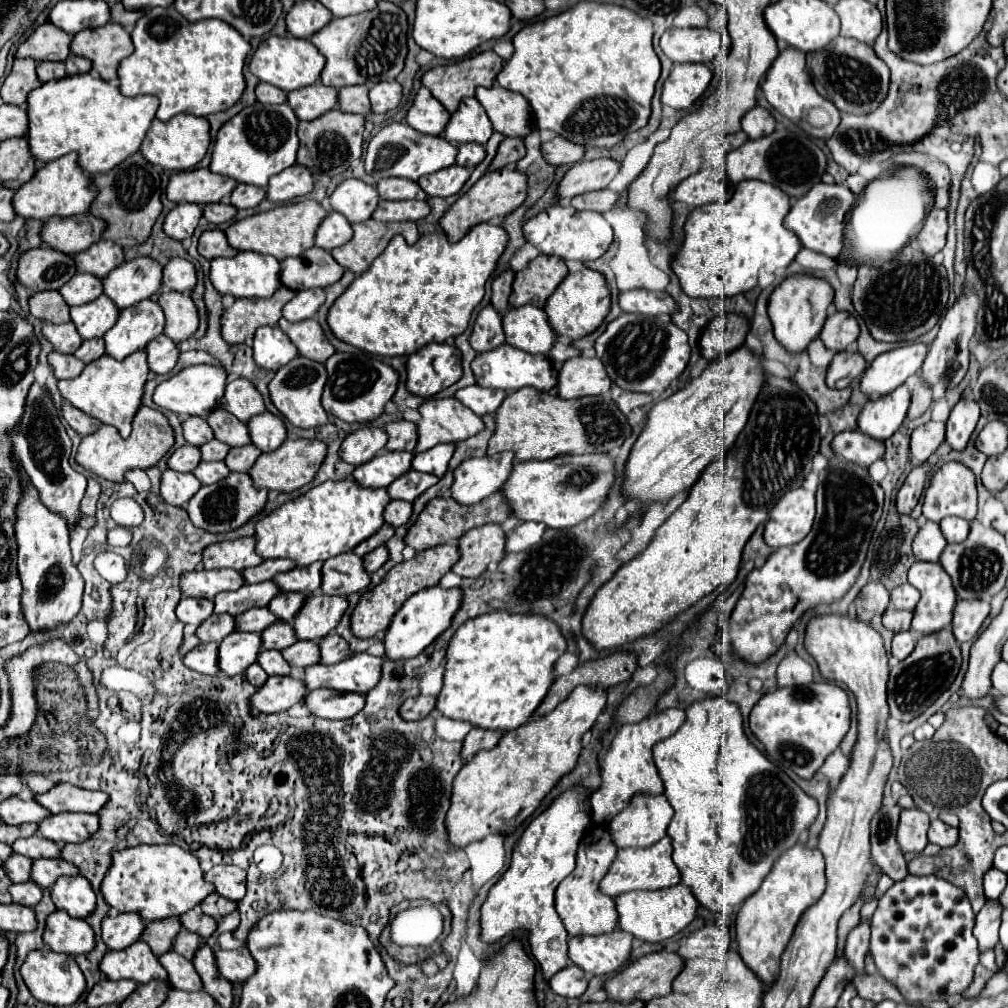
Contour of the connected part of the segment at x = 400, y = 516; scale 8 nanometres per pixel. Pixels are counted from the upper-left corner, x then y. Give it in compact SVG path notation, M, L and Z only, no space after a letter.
M390 500L390 504L384 510L384 520L396 528L396 526L406 524L410 514L412 514L412 504L410 502L406 502L406 500Z

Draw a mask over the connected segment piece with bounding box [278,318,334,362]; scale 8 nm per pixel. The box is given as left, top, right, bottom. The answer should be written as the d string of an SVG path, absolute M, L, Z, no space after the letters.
M280 318L278 328L294 342L300 356L306 356L314 362L326 362L326 358L330 358L330 354L334 354L334 348L326 340L316 318L302 320L302 322L288 322L288 320Z

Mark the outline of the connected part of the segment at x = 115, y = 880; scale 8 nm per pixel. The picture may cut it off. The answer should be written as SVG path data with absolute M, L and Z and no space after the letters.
M134 846L112 854L110 870L102 880L102 896L110 908L118 912L136 912L146 922L162 918L178 918L200 904L212 890L202 878L202 868L196 856L180 846Z

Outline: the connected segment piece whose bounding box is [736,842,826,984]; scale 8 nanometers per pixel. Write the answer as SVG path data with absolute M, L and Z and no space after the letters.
M798 842L774 862L762 886L742 904L736 918L738 952L746 966L754 970L760 980L770 984L774 982L774 978L778 978L780 956L794 932L794 926L800 920L802 912L822 896L824 886L826 878L822 852Z

